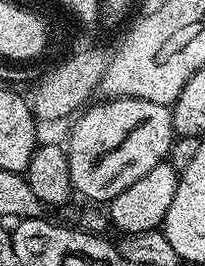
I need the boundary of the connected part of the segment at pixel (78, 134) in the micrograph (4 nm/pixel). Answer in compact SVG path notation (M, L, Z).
M110 98L100 100L97 106L91 106L75 119L77 122L72 126L72 135L66 141L68 167L72 187L79 197L81 194L82 197L89 198L92 201L89 203L92 204L107 204L118 196L118 192L126 192L126 188L130 188L134 180L146 176L150 168L169 157L174 141L172 111L162 104L154 104L141 98Z

